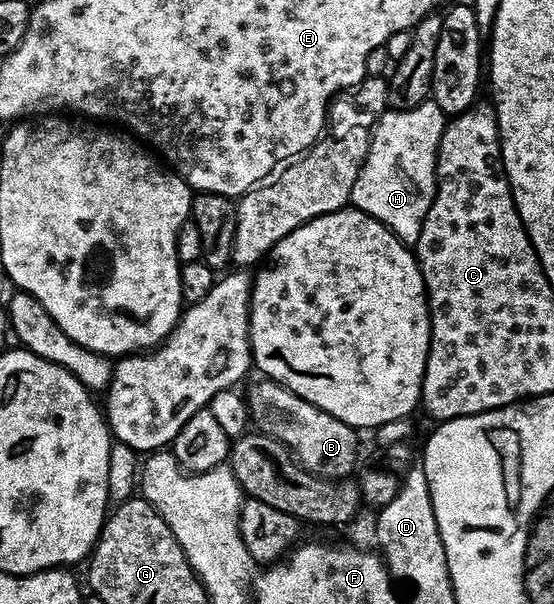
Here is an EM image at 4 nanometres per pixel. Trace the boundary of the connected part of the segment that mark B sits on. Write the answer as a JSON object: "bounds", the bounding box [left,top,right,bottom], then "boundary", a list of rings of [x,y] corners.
{"bounds":[246,377,360,480],"boundary":[[[267,377],[259,381],[261,383],[246,391],[246,410],[259,434],[270,435],[287,445],[297,463],[311,475],[337,480],[351,476],[357,470],[356,454],[360,451],[356,444],[357,428],[346,425],[346,421],[338,421],[338,417],[318,409],[318,405],[298,397],[280,383],[273,383]]]}

